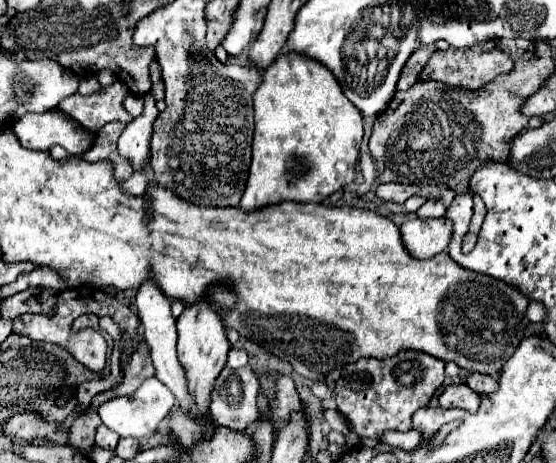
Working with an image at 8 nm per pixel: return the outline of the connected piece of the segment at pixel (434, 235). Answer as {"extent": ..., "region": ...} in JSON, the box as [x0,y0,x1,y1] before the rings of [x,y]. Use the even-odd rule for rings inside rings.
{"extent":[401,218,453,260],"region":[[[413,218],[401,224],[401,240],[413,258],[425,260],[443,252],[449,244],[453,224],[447,218]]]}

